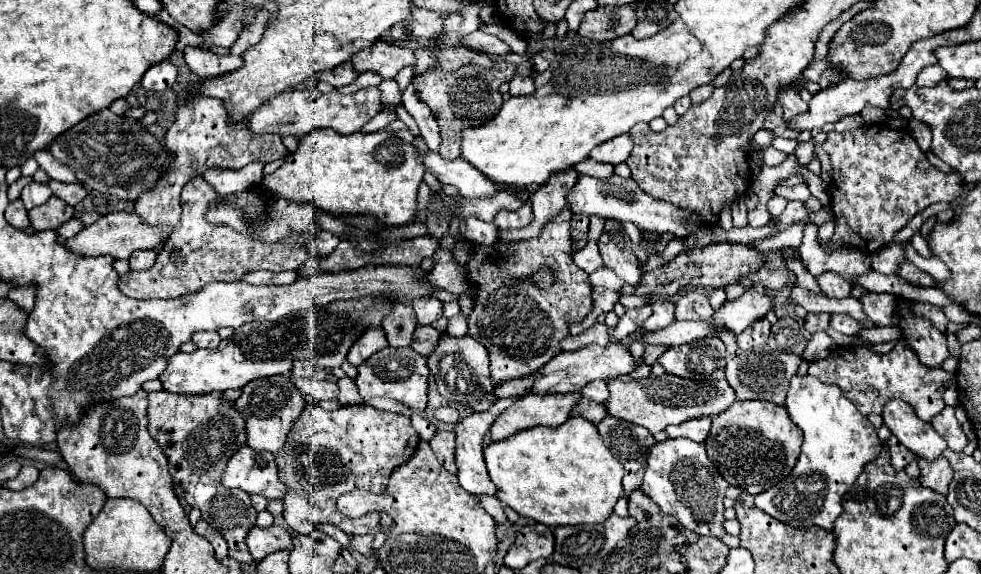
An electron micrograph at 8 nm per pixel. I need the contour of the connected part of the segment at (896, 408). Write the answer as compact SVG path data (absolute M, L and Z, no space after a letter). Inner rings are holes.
M887 402L883 410L883 420L899 438L899 442L909 448L917 458L933 462L947 448L945 440L933 430L931 422L923 422L913 406L907 402Z

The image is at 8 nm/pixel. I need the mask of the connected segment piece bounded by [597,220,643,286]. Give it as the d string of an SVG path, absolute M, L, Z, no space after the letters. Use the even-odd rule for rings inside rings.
M619 222L605 224L605 232L599 238L599 252L607 268L631 286L639 286L643 280L643 262L633 254L633 244Z

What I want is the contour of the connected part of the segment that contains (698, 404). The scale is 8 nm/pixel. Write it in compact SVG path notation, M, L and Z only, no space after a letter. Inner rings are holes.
M651 374L635 382L611 380L607 382L607 388L609 388L607 412L615 418L645 426L653 434L665 430L669 424L681 424L701 416L717 416L719 412L723 412L735 402L735 390L729 386L725 378L691 380L691 378L681 378L673 374L663 374L663 376Z

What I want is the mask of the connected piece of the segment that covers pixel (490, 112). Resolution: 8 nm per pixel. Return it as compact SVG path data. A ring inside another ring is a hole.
M495 62L491 70L483 70L479 66L465 66L463 70L455 70L455 74L433 70L417 78L415 84L417 84L419 96L435 114L439 130L441 130L441 148L439 148L441 158L445 160L461 158L459 154L461 154L463 130L483 126L491 118L495 118L495 114L501 110L501 104L503 104L499 86L503 82L511 82L513 76L529 76L529 62L523 62L521 66L513 66L507 62Z

